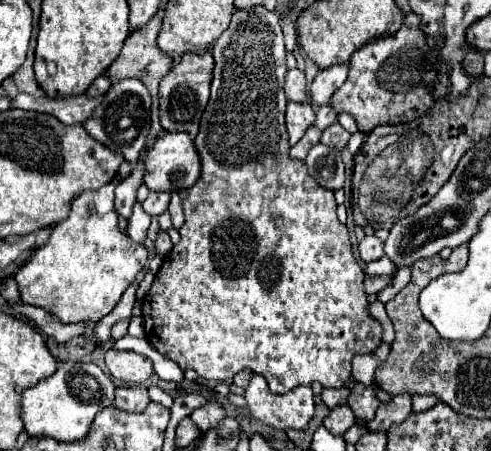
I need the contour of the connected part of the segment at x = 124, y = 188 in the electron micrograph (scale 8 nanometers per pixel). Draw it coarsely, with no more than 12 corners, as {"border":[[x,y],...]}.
{"border":[[146,148],[142,150],[132,174],[116,186],[116,212],[130,216],[136,190],[144,180]]}

